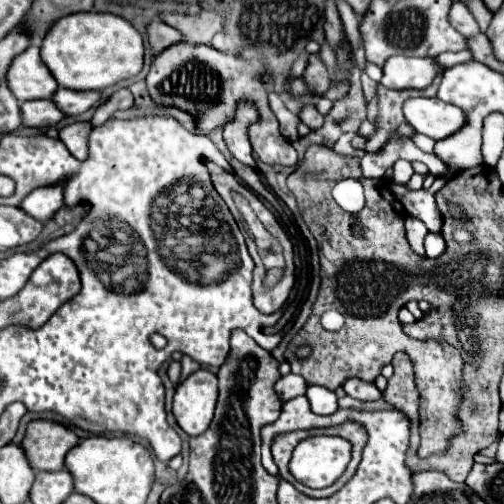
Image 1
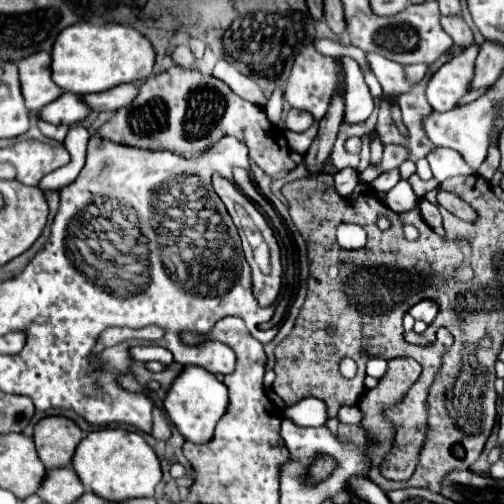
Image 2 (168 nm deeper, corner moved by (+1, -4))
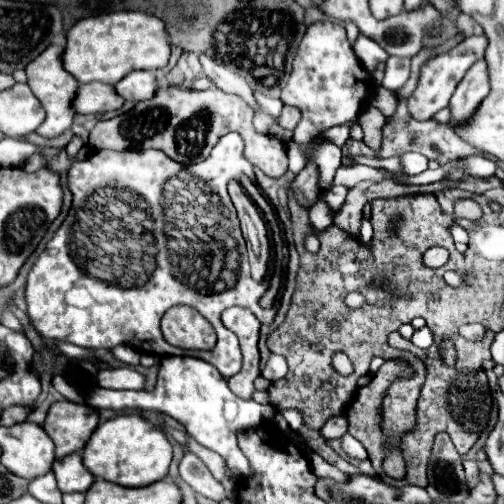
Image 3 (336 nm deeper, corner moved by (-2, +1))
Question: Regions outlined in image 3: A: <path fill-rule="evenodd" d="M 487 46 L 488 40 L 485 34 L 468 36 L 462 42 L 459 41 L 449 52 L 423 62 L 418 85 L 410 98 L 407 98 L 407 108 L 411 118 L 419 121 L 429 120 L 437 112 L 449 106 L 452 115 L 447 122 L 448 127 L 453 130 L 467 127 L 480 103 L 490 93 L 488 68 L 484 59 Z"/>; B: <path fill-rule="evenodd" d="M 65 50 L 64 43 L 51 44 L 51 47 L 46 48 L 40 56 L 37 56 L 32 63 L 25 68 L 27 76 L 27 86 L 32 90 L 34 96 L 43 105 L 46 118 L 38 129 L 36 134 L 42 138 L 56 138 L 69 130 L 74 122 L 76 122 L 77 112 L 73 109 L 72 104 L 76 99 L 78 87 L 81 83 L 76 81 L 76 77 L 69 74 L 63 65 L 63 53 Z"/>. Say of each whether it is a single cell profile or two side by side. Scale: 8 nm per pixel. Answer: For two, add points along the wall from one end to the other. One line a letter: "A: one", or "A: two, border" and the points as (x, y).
A: two, border (483, 58), (480, 58), (467, 70), (454, 89), (448, 101), (449, 105)
B: one

